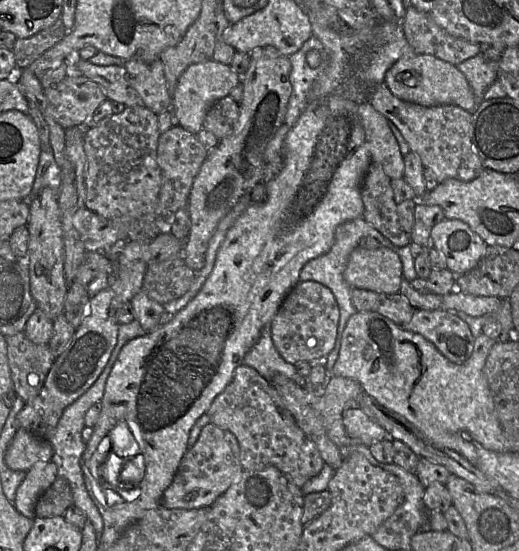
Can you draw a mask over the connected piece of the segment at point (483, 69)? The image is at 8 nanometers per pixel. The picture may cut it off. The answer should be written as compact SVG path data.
M481 52L463 61L457 68L465 75L478 101L484 99L485 92L499 74L499 62L486 60Z

